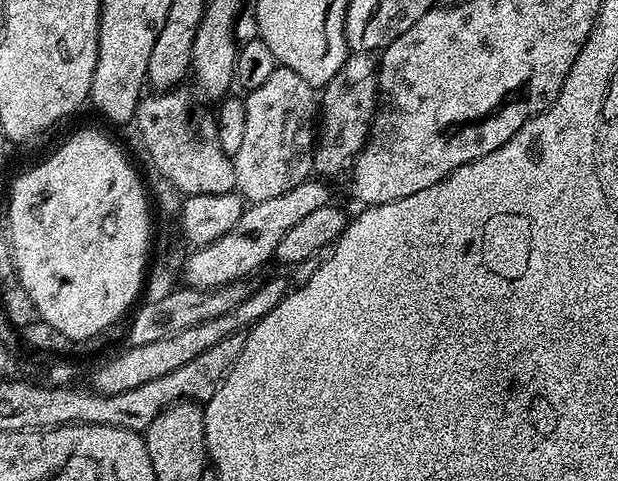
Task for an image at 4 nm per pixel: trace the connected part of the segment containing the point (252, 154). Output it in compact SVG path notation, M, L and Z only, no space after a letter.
M278 65L277 70L271 72L271 80L248 91L244 100L247 108L247 129L239 152L232 155L237 190L242 199L249 204L271 200L310 181L314 173L315 123L319 118L319 94L314 86L307 84L307 80L299 76L299 72L291 72L291 68Z

